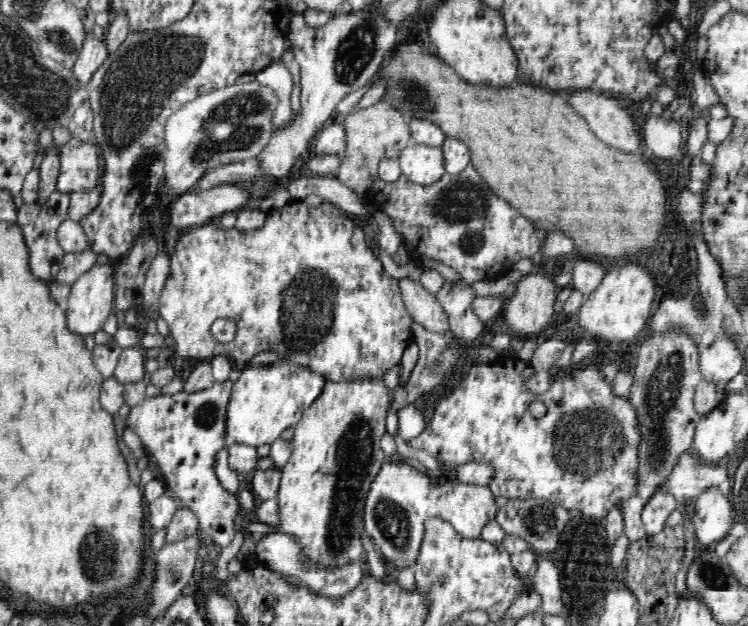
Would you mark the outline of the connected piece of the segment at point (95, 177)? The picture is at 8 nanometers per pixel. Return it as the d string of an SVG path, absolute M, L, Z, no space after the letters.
M70 137L64 144L58 145L53 140L45 154L52 150L59 155L56 191L73 194L98 186L102 176L101 156L98 156L97 145L92 141Z

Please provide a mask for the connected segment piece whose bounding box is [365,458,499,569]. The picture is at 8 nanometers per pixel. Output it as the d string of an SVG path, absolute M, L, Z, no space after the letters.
M395 458L385 462L366 494L366 534L375 542L379 554L384 554L396 569L415 566L430 518L450 523L460 535L469 539L481 538L484 526L496 519L499 507L488 485L460 482L438 484L438 481L436 484L434 478L430 479L428 474L417 471L401 458Z

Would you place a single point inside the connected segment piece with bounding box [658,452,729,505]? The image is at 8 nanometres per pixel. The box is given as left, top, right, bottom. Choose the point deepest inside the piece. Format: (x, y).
(689, 479)

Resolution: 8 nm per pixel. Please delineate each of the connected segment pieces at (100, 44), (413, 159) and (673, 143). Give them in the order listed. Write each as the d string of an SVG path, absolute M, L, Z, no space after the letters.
M86 30L84 45L82 51L74 65L69 65L76 75L76 81L82 83L82 87L86 88L90 82L92 75L98 70L98 67L109 56L107 45L103 37L95 38L91 32Z
M410 142L399 152L401 174L420 185L430 185L445 174L443 149Z
M648 116L641 128L643 144L658 156L672 159L682 146L682 128L677 119L667 120L660 116Z

